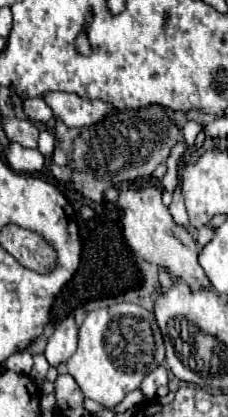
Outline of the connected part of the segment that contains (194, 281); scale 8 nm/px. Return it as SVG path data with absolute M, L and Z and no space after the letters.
M131 185L129 189L121 191L117 205L123 211L123 235L125 235L127 243L131 245L131 249L141 259L145 259L157 267L165 267L169 271L169 275L173 277L173 281L185 283L193 291L211 287L207 275L203 273L203 269L197 261L197 257L201 253L199 243L195 241L195 237L191 235L191 231L187 227L177 225L173 221L169 209L161 203L161 193L155 185L145 185L145 187Z

